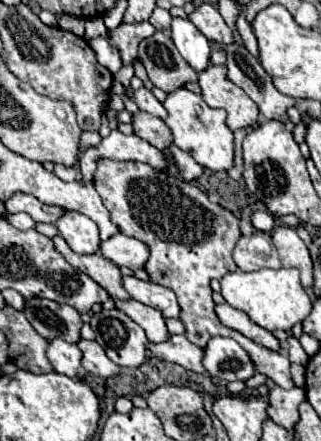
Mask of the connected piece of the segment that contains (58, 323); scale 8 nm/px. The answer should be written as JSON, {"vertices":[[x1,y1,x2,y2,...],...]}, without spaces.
{"vertices":[[30,298,26,300,24,316,30,320,36,332,46,340,62,338,72,344,80,340,82,320,80,314,68,304,58,304,46,298]]}

